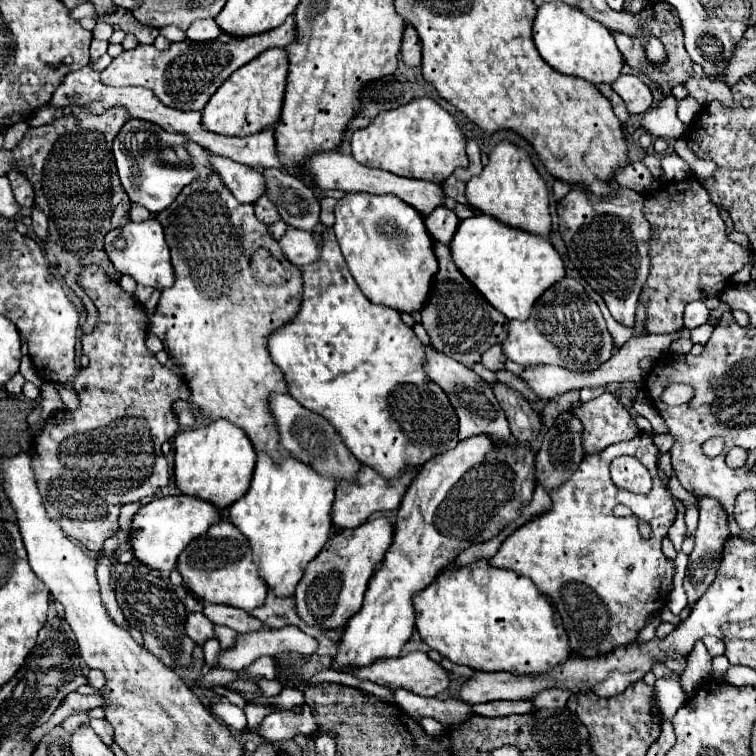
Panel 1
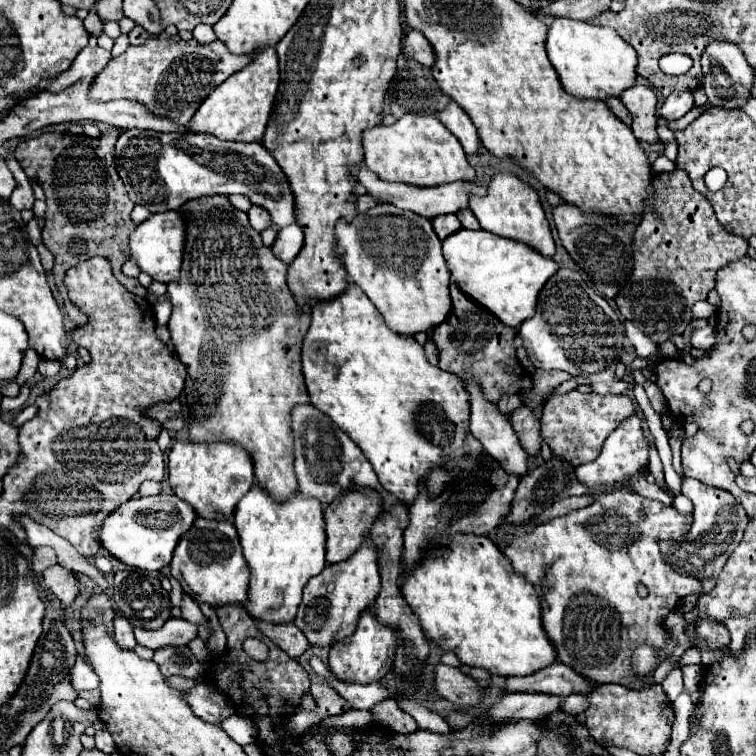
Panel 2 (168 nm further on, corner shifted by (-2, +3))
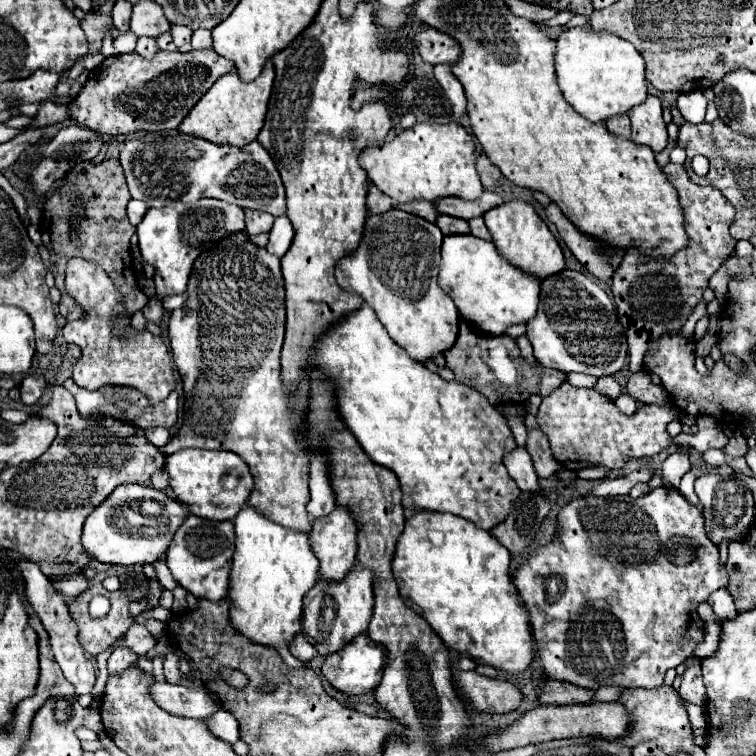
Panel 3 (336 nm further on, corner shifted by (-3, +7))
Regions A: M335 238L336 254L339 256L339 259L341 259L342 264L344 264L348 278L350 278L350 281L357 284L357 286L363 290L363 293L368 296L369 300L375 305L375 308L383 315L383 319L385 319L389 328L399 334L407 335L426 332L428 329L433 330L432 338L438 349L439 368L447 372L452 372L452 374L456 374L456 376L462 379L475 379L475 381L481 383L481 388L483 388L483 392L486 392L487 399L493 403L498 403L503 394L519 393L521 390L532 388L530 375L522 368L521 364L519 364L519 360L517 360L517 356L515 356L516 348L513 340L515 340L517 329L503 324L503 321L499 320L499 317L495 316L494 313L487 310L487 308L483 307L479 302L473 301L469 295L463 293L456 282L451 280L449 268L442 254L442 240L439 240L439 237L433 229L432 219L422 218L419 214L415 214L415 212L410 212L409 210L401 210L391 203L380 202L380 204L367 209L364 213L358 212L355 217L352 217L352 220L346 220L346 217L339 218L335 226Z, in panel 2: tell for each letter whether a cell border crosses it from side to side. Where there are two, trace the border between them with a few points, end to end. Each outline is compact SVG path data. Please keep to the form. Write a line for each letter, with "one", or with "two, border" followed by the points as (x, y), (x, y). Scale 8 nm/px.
A: two, border (451, 280), (449, 282), (450, 309), (446, 317), (431, 328)

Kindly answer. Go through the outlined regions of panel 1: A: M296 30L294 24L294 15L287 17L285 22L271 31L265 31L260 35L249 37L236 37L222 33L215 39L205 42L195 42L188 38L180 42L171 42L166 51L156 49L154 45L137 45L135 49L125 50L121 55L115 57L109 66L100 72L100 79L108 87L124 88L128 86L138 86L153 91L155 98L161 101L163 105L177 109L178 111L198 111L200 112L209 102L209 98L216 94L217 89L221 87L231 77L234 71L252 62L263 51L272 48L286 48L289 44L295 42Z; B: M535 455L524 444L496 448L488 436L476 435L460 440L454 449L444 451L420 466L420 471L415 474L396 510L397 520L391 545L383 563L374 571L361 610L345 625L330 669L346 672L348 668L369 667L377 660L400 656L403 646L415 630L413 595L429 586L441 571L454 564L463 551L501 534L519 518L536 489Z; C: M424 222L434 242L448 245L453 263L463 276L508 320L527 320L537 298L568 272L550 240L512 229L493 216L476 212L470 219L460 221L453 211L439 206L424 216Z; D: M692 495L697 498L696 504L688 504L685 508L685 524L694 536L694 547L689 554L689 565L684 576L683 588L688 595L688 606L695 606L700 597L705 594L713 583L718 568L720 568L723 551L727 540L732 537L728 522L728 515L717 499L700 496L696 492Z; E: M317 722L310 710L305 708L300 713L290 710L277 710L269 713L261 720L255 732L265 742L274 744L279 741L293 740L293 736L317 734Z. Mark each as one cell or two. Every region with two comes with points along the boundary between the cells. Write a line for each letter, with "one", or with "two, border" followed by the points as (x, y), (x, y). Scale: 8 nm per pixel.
A: one
B: one
C: two, border (460, 221), (454, 233), (448, 244)
D: two, border (697, 505), (697, 523), (693, 532)
E: one

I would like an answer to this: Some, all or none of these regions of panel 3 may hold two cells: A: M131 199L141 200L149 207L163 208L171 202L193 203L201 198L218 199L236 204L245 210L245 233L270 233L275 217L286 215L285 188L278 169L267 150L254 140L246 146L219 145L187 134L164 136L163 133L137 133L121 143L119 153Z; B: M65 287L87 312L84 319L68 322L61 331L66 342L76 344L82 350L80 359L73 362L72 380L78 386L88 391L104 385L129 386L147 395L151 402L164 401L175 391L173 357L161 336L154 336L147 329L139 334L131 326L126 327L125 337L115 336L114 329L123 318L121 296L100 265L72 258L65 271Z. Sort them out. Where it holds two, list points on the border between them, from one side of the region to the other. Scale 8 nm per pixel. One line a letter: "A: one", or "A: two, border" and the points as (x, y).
A: two, border (245, 210), (247, 208), (259, 209), (274, 217)
B: one

